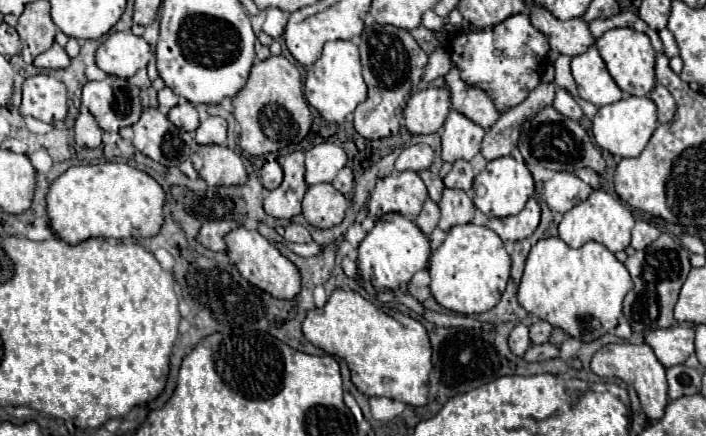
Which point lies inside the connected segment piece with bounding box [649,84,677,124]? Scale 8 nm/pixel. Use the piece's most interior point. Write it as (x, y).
(661, 96)

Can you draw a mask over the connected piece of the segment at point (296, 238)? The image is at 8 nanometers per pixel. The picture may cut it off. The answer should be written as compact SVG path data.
M289 224L289 226L285 228L283 238L285 238L287 242L311 242L309 230L307 230L305 226L301 226L301 224Z

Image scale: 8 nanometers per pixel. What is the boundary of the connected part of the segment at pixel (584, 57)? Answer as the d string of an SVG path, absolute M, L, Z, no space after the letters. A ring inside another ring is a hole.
M591 46L585 54L579 54L571 60L571 72L577 84L579 96L583 100L589 100L601 108L605 104L613 104L623 98L621 88L607 72L607 66L601 60L595 46Z

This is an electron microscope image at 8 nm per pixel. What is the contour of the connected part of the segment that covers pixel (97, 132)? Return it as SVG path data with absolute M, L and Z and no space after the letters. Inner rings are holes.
M81 106L73 130L75 130L75 142L77 142L77 146L97 148L101 144L103 130L97 126L93 114L89 114L89 110L85 110L85 106Z

